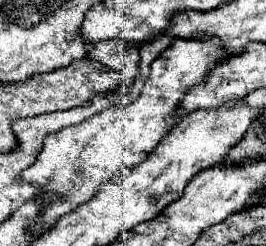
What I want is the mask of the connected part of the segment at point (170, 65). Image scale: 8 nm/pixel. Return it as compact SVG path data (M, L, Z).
M174 40L172 46L168 50L164 50L150 66L150 74L146 78L144 90L142 94L130 102L130 104L122 104L122 106L114 106L110 110L104 110L88 120L84 120L78 126L68 126L56 134L50 134L44 140L44 148L40 152L40 156L36 158L36 162L22 172L22 178L26 182L32 184L42 184L46 192L58 192L62 198L58 198L54 204L46 204L46 212L42 212L42 218L46 220L48 226L52 226L54 222L58 222L60 216L64 216L66 212L74 210L76 206L80 206L82 202L90 200L90 196L94 196L100 188L100 184L108 182L112 176L121 173L122 169L132 169L136 164L140 164L162 140L162 136L166 136L170 132L170 128L180 120L174 112L176 106L180 102L180 98L188 92L190 86L200 84L206 80L206 72L210 68L214 68L214 64L218 64L218 60L228 58L230 54L226 54L226 50L222 48L220 40Z

